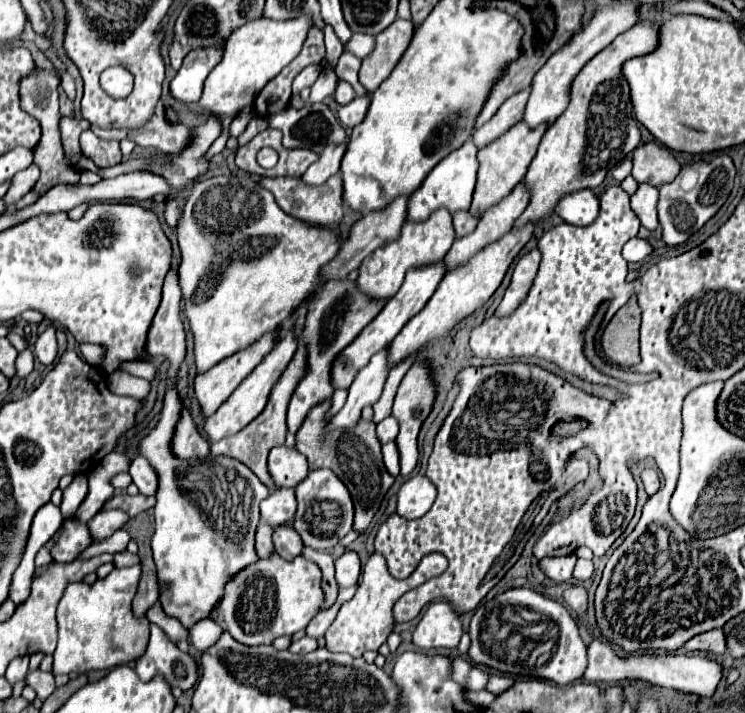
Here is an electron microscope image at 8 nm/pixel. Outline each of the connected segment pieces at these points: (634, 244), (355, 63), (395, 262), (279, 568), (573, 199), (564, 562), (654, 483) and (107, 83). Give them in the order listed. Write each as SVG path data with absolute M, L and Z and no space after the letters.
M631 238L625 246L623 246L623 258L627 262L639 262L643 260L647 254L651 254L651 244L643 238Z
M343 52L341 58L339 58L339 62L337 62L337 66L335 66L335 72L337 72L339 80L347 80L347 82L353 86L355 96L365 96L365 94L367 94L365 88L359 86L359 82L357 82L357 80L359 80L359 78L357 78L359 66L361 66L361 60L359 60L359 58L355 58L355 56L349 54L349 52Z
M441 208L439 212L433 212L425 222L403 226L401 236L395 242L389 242L387 248L377 248L369 258L365 258L359 266L359 278L355 284L377 302L389 300L401 288L407 270L441 262L447 250L451 248L453 240L455 232L451 224L451 214L445 208Z
M271 552L267 560L259 558L255 564L249 564L231 580L227 582L223 600L211 610L211 620L215 620L223 630L227 630L237 642L247 644L247 646L261 646L261 644L271 644L279 636L291 636L299 630L303 630L319 612L325 602L325 594L321 588L321 568L303 558L295 556L295 560L283 560L277 552Z
M579 190L567 194L555 208L555 212L569 224L587 226L599 214L599 198L593 190Z
M567 554L567 556L551 556L551 558L543 558L539 562L539 566L543 568L543 572L547 574L547 578L555 580L555 582L567 582L573 578L573 568L575 568L577 556L575 554Z
M645 468L645 470L641 472L641 480L643 480L645 490L647 490L649 496L655 494L655 492L659 490L659 474L657 474L657 470L653 470L653 468Z
M113 66L101 74L100 85L107 94L116 98L125 98L133 88L133 76L125 68Z

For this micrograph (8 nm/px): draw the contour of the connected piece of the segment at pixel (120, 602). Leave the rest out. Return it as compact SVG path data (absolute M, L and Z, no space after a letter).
M141 564L123 570L113 568L109 576L95 580L93 584L75 582L65 588L56 610L58 641L53 653L53 676L63 672L81 674L89 670L113 668L135 660L139 652L145 650L150 623L145 618L136 619L131 609L141 572Z

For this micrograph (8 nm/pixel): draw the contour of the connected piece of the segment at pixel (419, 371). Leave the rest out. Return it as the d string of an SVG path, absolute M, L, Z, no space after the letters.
M415 362L407 372L407 384L401 384L401 388L397 390L397 396L395 396L395 404L393 404L393 416L399 422L399 434L395 438L395 444L397 444L397 450L399 450L399 462L401 462L401 474L403 476L413 472L413 468L417 464L417 458L419 458L417 434L421 430L423 420L431 412L433 400L435 400L435 388L431 384L429 370L423 362Z

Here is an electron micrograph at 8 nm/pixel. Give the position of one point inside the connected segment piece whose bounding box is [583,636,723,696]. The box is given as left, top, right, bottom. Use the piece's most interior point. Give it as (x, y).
(694, 673)

